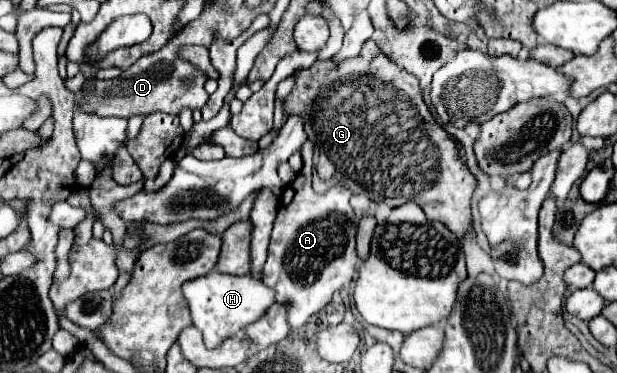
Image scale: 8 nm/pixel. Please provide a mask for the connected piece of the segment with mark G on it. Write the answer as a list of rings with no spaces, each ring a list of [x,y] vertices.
[[[373,40],[363,44],[363,52],[347,58],[341,64],[319,60],[309,70],[293,74],[295,86],[283,98],[283,116],[301,116],[305,134],[313,142],[315,172],[321,180],[331,180],[347,186],[353,194],[365,194],[375,202],[387,202],[391,208],[415,202],[429,220],[443,222],[453,234],[463,236],[471,226],[469,200],[475,188],[475,178],[459,158],[455,140],[435,122],[421,98],[419,80],[381,54]]]

